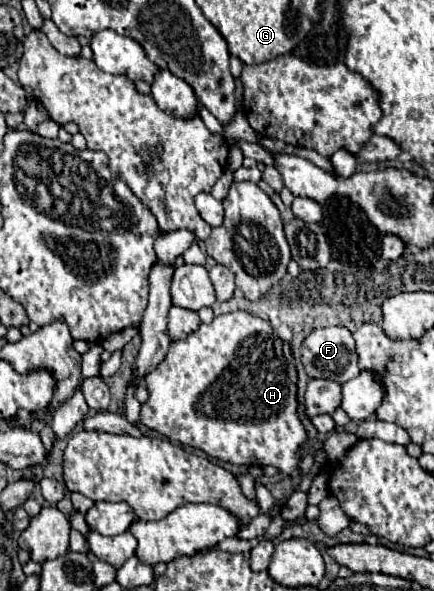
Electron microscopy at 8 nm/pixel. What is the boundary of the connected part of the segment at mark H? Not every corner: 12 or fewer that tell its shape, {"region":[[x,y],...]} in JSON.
{"region":[[244,310],[146,374],[140,422],[300,474],[294,356]]}

